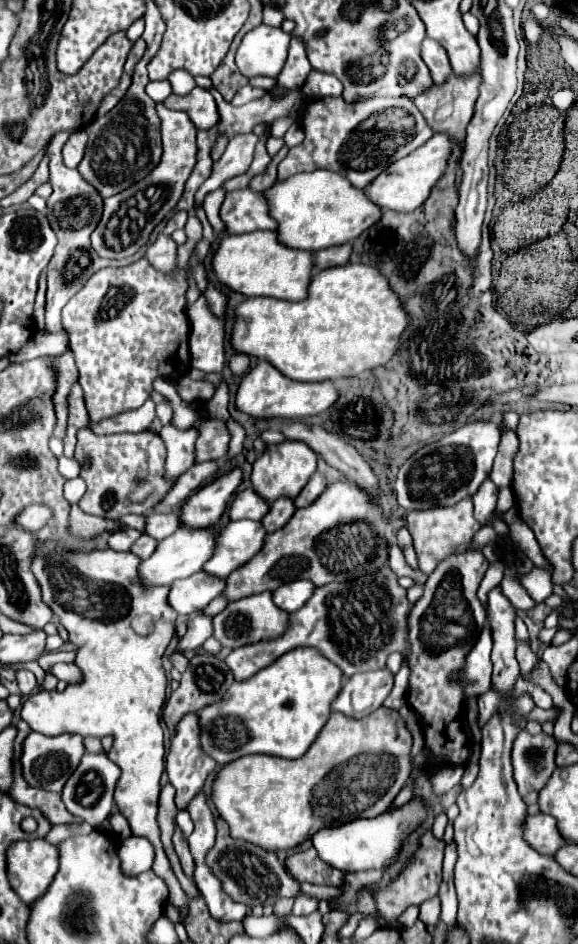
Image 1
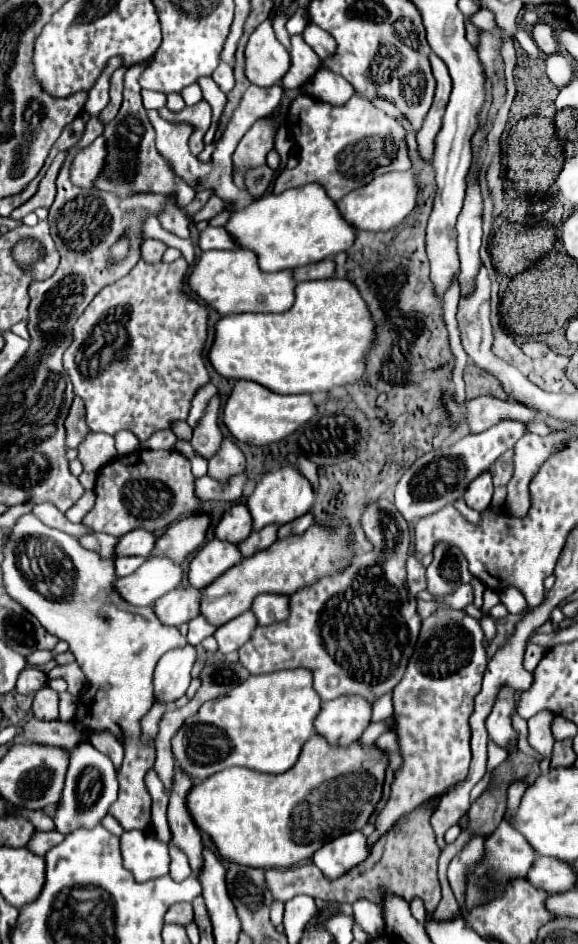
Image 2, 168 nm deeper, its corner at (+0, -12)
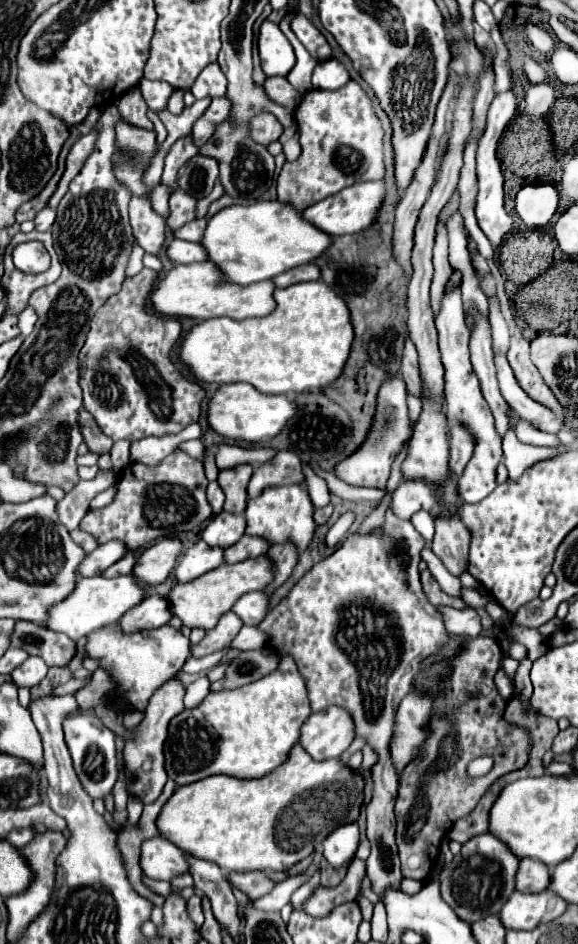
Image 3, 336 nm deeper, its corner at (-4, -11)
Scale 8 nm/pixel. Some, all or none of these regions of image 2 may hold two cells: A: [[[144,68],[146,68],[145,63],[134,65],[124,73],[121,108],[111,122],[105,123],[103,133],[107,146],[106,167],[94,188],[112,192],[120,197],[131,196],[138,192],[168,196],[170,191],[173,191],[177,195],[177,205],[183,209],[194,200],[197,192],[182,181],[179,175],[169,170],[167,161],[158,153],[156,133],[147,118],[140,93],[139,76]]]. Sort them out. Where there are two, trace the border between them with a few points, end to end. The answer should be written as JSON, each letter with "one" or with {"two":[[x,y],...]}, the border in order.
{"A":"one"}

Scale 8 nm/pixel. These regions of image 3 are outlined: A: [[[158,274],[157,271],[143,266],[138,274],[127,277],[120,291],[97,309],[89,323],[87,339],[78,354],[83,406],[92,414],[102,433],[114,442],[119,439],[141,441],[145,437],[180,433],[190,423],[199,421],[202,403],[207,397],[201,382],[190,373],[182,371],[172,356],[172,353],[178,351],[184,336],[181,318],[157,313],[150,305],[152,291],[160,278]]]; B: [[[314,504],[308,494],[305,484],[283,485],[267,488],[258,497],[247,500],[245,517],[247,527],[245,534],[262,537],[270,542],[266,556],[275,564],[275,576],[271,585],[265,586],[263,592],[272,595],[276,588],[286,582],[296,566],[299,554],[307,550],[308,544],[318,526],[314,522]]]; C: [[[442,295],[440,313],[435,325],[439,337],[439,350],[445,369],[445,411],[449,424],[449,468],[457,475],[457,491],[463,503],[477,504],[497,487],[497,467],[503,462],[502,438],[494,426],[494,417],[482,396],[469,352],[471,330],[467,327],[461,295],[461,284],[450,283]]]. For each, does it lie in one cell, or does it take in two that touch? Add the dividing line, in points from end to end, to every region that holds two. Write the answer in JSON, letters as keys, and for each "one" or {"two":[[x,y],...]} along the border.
{"A":"one","B":{"two":[[271,544],[290,539],[300,552]]},"C":{"two":[[450,423],[460,423],[474,440],[471,456],[461,474],[457,476]]}}

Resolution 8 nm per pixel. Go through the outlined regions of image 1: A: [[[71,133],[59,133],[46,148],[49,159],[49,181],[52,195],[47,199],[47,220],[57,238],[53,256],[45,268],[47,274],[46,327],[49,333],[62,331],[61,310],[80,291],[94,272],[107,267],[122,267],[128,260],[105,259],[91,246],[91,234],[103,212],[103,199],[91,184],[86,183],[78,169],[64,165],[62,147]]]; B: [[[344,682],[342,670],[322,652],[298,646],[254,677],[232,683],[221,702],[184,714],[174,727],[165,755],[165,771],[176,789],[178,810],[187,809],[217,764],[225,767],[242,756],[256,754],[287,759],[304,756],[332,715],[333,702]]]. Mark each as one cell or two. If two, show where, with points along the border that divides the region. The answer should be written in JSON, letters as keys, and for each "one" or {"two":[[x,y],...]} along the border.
{"A":"one","B":{"two":[[199,711],[197,715],[200,726],[200,744],[217,763]]}}

